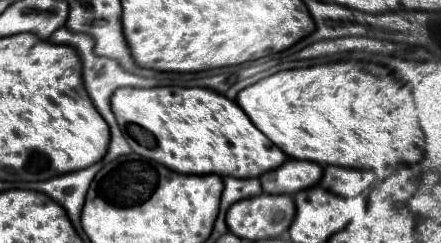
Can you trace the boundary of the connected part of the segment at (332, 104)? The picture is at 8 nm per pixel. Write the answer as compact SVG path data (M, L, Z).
M340 60L310 68L282 70L244 88L236 102L260 132L264 132L278 148L282 148L284 154L296 160L378 170L396 168L400 162L402 166L414 164L422 160L424 154L424 134L416 120L410 86L398 82L386 66L374 62Z

